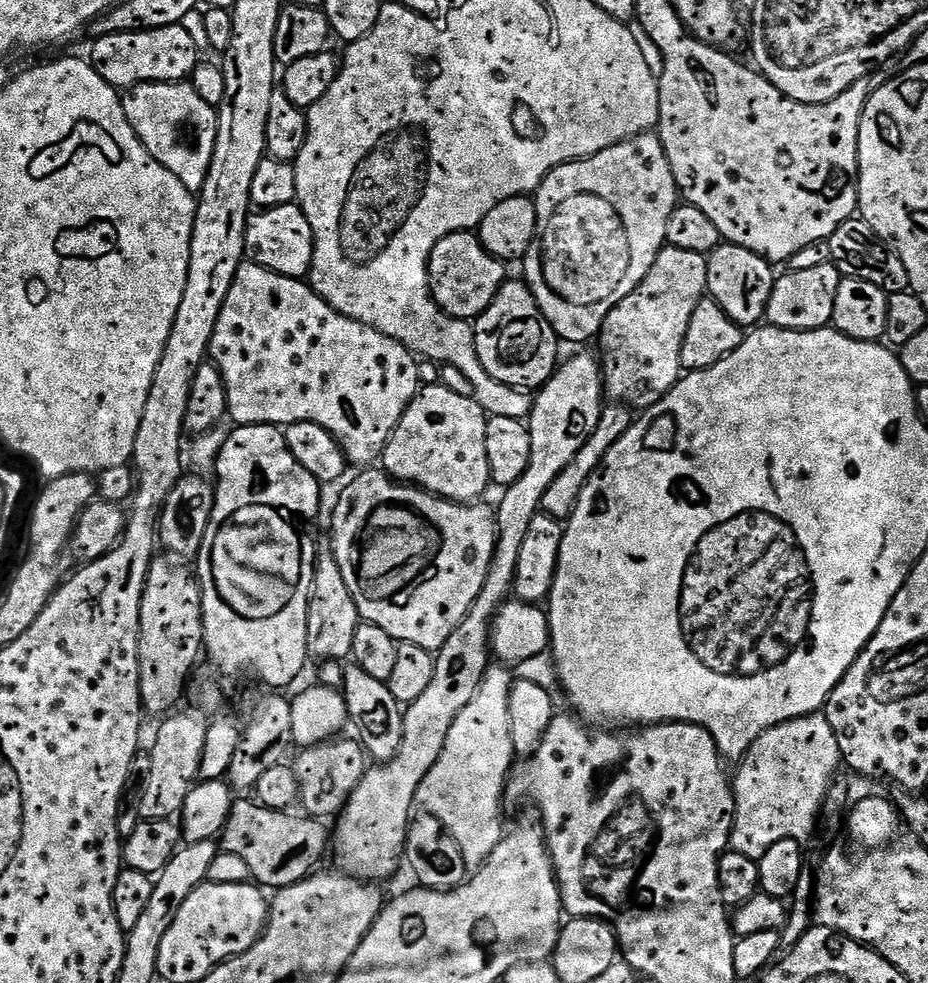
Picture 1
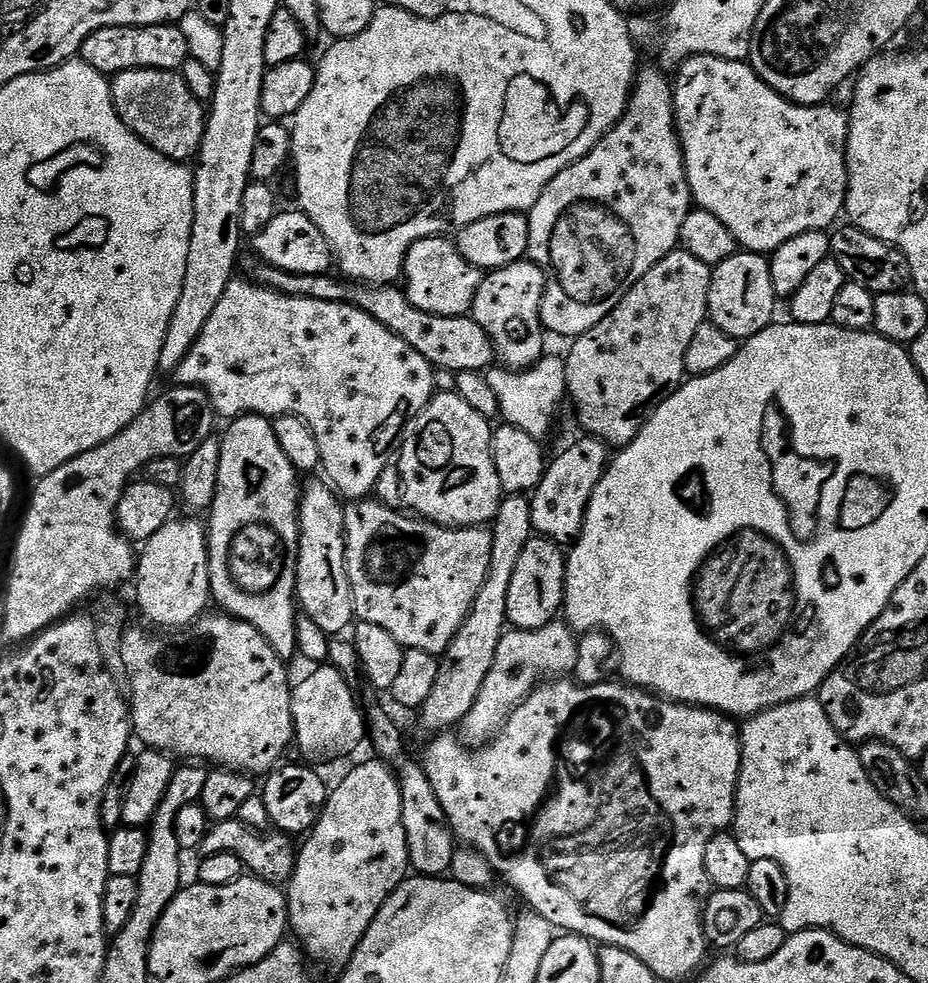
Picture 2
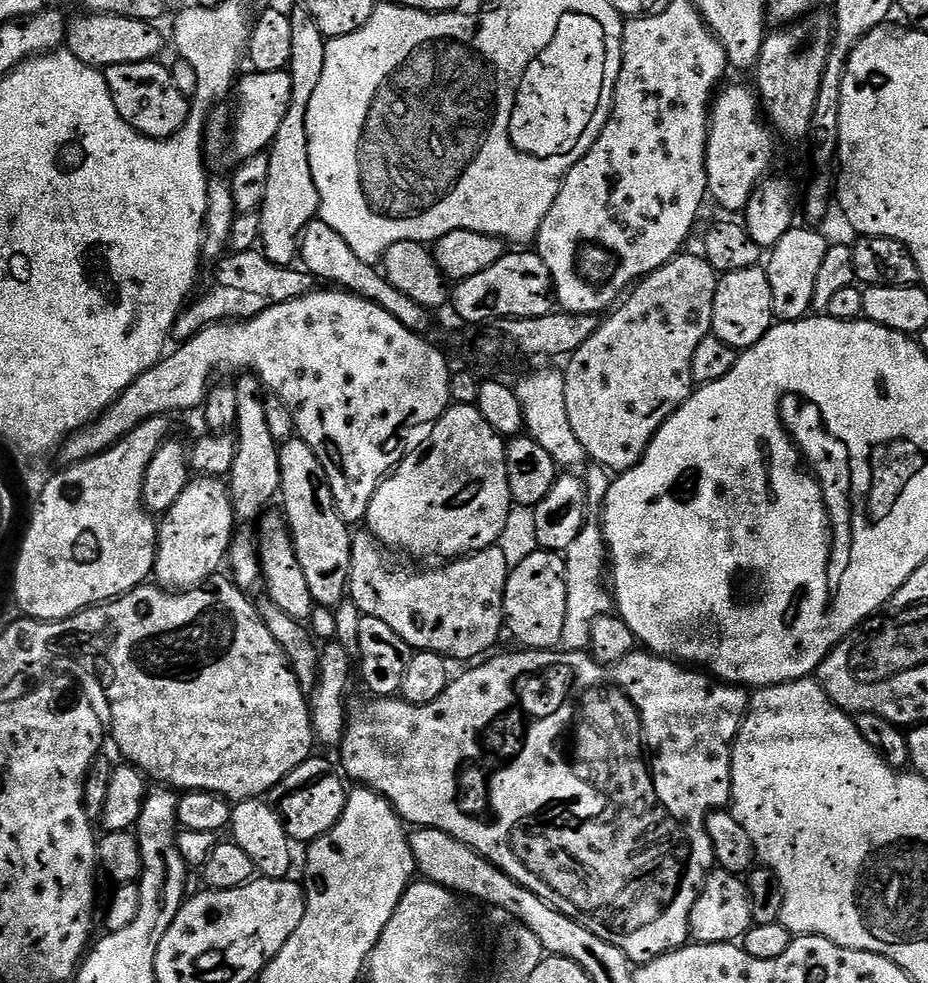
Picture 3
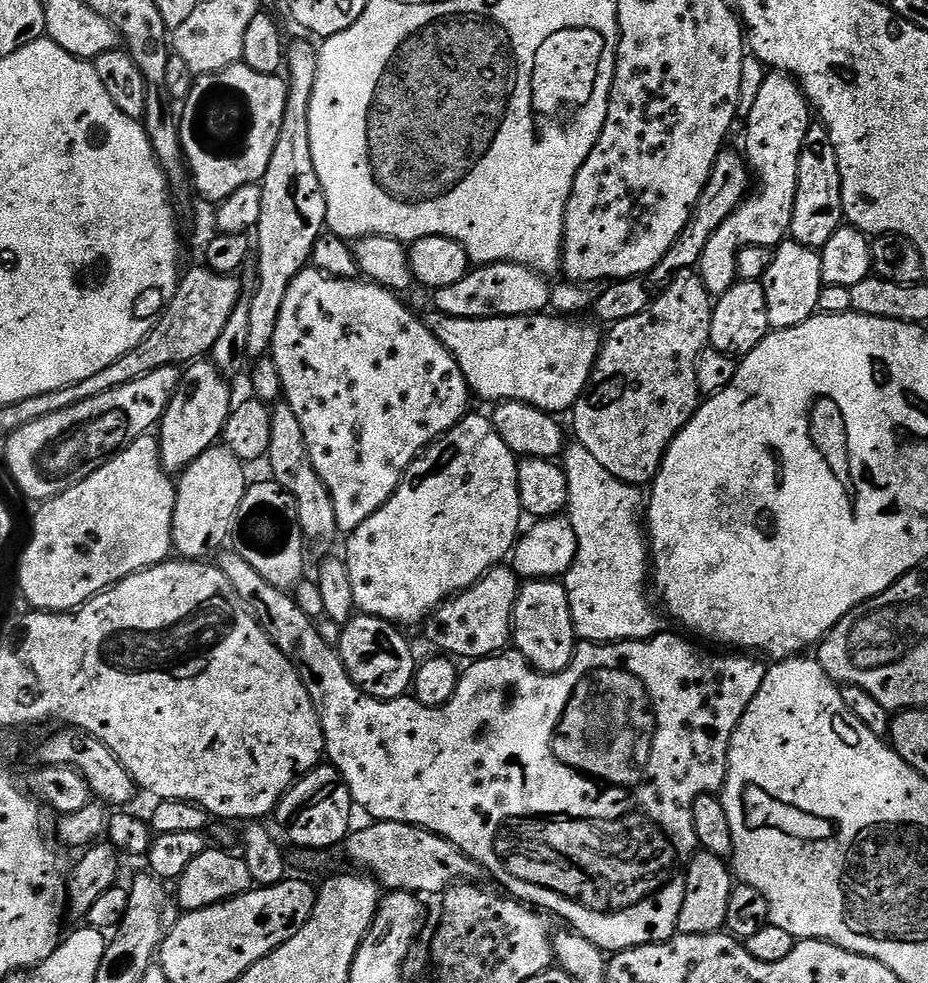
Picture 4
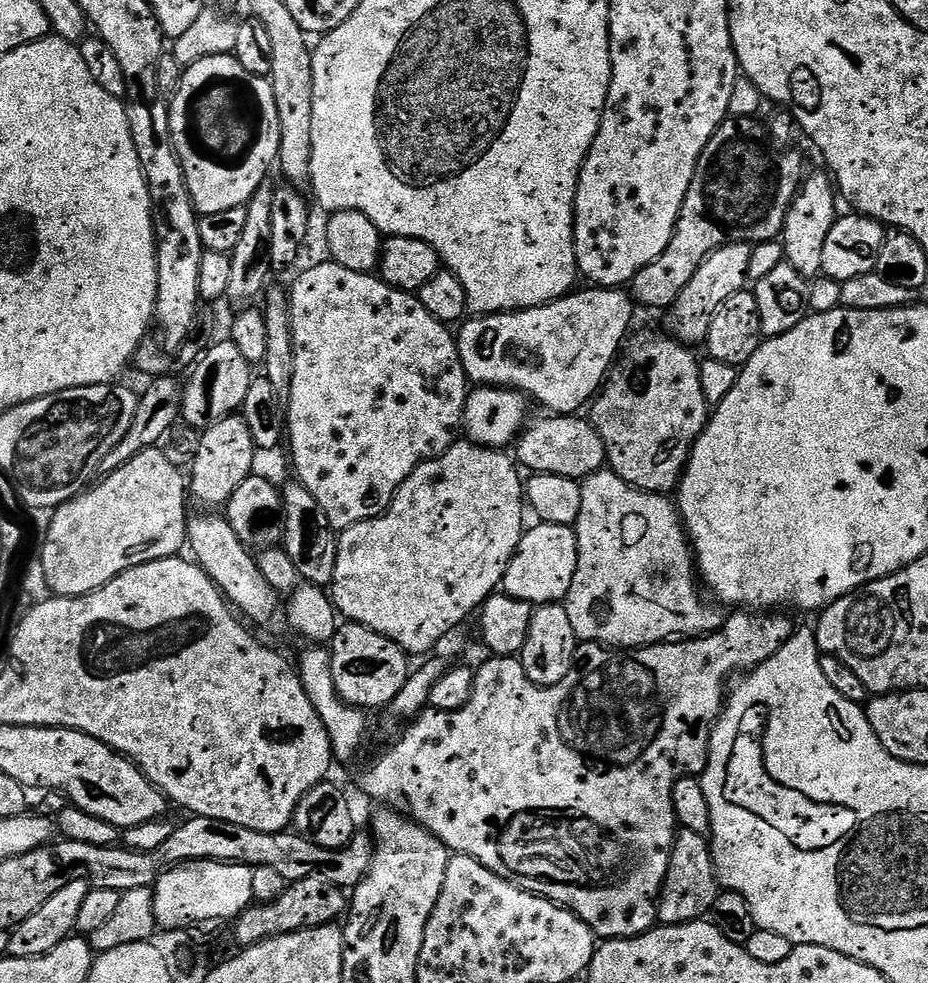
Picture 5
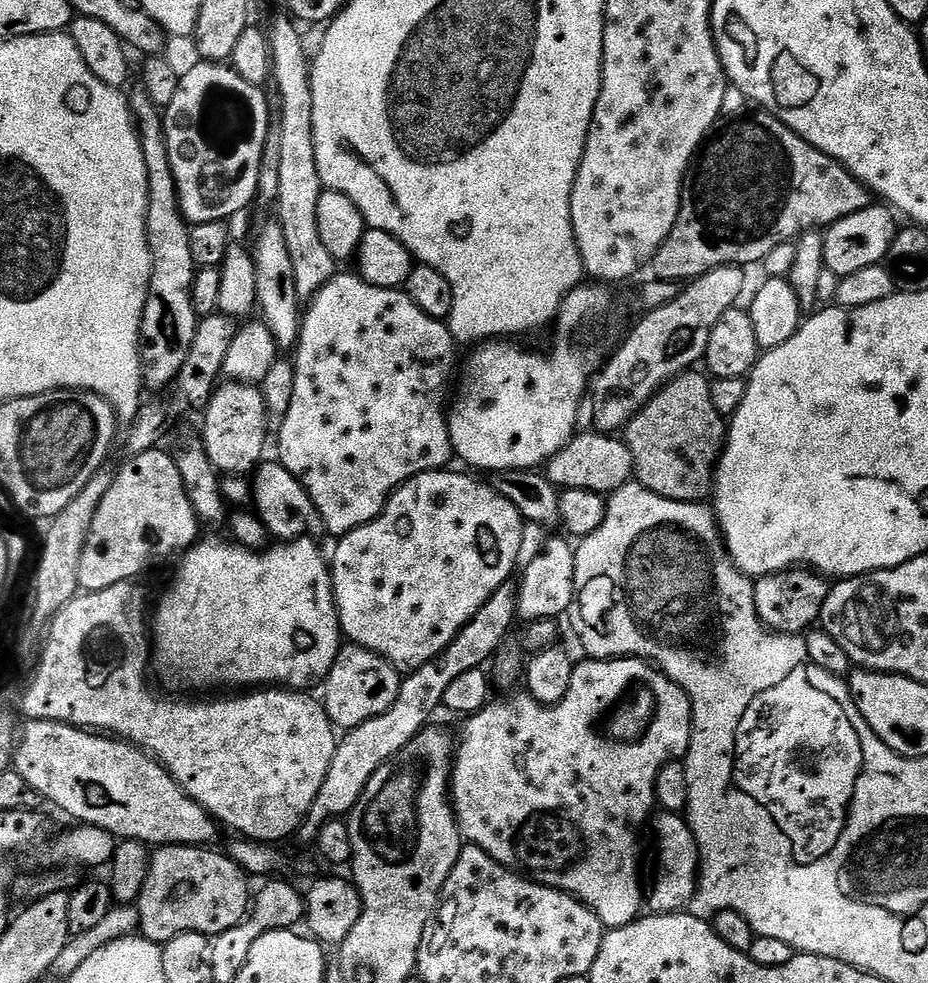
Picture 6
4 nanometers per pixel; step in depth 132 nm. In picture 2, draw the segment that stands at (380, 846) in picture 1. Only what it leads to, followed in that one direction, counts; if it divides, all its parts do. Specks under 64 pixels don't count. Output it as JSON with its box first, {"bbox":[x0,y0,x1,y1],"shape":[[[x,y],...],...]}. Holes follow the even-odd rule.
{"bbox":[286,495,534,966],"shape":[[[505,495],[500,502],[496,519],[490,525],[492,545],[490,546],[490,570],[486,570],[486,582],[474,598],[468,616],[462,622],[458,634],[450,642],[447,652],[443,653],[438,670],[438,679],[434,681],[434,691],[430,698],[418,709],[420,724],[428,734],[444,734],[455,729],[461,720],[470,714],[470,706],[494,666],[494,654],[498,642],[506,634],[508,615],[506,614],[506,594],[510,591],[510,581],[514,579],[514,570],[518,567],[518,558],[526,550],[526,542],[534,538],[532,530],[532,501],[527,495]],[[371,758],[365,764],[360,764],[357,768],[352,768],[340,780],[337,788],[333,787],[328,793],[328,800],[324,803],[322,814],[318,818],[318,822],[312,828],[311,832],[303,837],[302,843],[299,845],[296,853],[296,865],[292,871],[292,879],[286,885],[286,895],[288,898],[288,922],[290,925],[291,935],[298,941],[301,948],[313,961],[321,960],[324,964],[337,964],[343,966],[350,962],[350,958],[354,954],[354,950],[358,946],[358,942],[362,942],[362,938],[366,934],[366,930],[370,926],[370,922],[374,922],[374,918],[378,914],[378,910],[382,910],[382,906],[386,902],[386,898],[390,898],[390,894],[394,894],[397,886],[404,881],[409,875],[410,865],[408,858],[407,836],[406,830],[403,829],[402,820],[402,794],[399,790],[399,782],[396,774],[391,767],[379,758]]]}

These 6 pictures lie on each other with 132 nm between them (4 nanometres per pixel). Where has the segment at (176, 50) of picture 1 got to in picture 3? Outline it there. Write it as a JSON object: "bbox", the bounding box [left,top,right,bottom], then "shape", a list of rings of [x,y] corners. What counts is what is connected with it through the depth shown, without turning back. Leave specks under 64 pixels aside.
{"bbox":[66,12,164,70],"shape":[[[109,12],[83,15],[69,23],[66,37],[66,50],[74,54],[78,62],[103,70],[110,66],[122,66],[126,62],[154,60],[161,55],[159,52],[164,48],[164,40],[155,23],[129,16],[115,16]]]}

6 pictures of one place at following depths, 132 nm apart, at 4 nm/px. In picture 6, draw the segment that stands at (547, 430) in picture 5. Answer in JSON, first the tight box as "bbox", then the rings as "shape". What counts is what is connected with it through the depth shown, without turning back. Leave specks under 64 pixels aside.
{"bbox":[548,430,634,494],"shape":[[[595,430],[583,432],[573,436],[570,442],[566,442],[566,446],[562,446],[562,450],[558,450],[558,454],[554,454],[554,458],[548,460],[548,481],[561,490],[573,488],[601,494],[611,494],[629,483],[634,476],[634,458],[627,443],[616,434],[605,434]]]}

